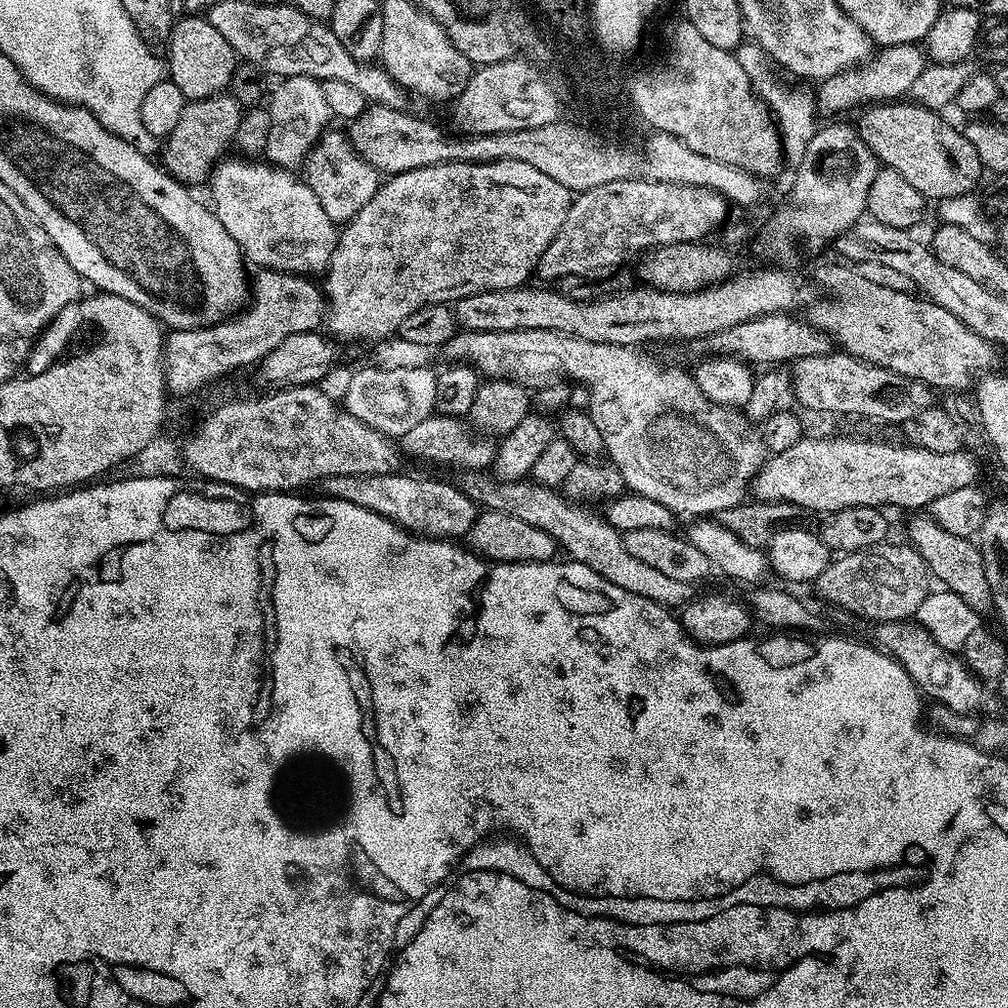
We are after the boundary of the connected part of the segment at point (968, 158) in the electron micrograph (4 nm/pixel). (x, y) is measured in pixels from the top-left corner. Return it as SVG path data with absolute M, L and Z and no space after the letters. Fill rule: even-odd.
M876 102L865 107L860 114L859 134L868 143L868 148L876 159L883 167L898 170L898 174L902 174L902 178L906 178L906 182L910 182L910 186L918 189L929 201L939 202L949 200L952 196L967 196L979 182L982 165L978 150L970 146L959 127L947 124L941 113L932 112L915 102Z

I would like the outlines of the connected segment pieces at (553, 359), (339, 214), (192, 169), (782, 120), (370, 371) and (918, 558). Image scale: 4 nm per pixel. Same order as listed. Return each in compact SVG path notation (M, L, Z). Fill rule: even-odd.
M467 330L457 331L455 336L447 343L449 361L463 362L472 365L481 377L489 380L512 380L516 384L533 386L539 380L547 381L549 378L563 378L565 381L575 382L577 385L584 385L589 390L589 402L586 411L592 416L593 422L598 426L598 431L604 443L604 452L607 459L615 465L622 474L625 489L642 494L646 498L654 498L654 502L662 502L672 513L680 512L687 518L708 518L713 514L718 514L732 506L745 503L744 491L749 491L750 485L756 479L760 468L766 463L766 449L759 431L756 432L750 423L747 415L743 411L727 408L721 404L715 404L702 390L698 390L698 382L691 371L683 372L680 368L667 368L664 364L659 364L652 356L647 356L647 351L637 350L635 347L626 344L607 344L606 342L590 342L577 336L567 336L561 332L551 332L550 330L514 330L513 332L470 332Z
M325 130L316 145L308 151L308 158L302 165L302 179L318 198L319 205L326 210L328 218L335 222L347 222L374 198L382 183L381 173L370 162L366 162L348 141L347 131Z
M231 94L187 101L178 118L178 126L170 130L170 134L162 144L164 171L169 172L174 179L185 186L200 183L203 185L226 152L224 150L233 147L238 122L242 122L244 114L245 109Z
M755 42L741 43L738 55L742 62L742 70L746 70L746 74L750 78L752 89L768 105L768 110L772 113L776 126L780 130L780 139L784 146L787 163L792 166L799 165L806 154L806 146L818 127L818 121L816 121L818 113L813 93L811 91L803 92L802 89L780 80L781 73L774 67L773 61L769 60L768 55L761 50L759 44Z
M360 368L344 388L342 407L383 436L399 438L433 413L436 377L437 373L428 368Z
M892 543L875 544L866 550L837 555L814 582L817 594L832 604L849 608L867 622L912 620L930 591L928 563L911 543Z

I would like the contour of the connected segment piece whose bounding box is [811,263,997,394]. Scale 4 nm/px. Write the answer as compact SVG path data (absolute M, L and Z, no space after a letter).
M840 264L830 265L821 274L819 283L828 287L832 297L822 301L820 305L817 303L811 309L811 319L817 328L824 331L848 355L865 360L867 364L889 368L894 374L902 374L911 380L920 380L933 390L945 388L943 391L948 394L967 393L991 369L988 367L995 362L997 352L992 341L974 334L974 330L958 322L958 318L954 318L950 310L942 310L942 306L932 300L921 298L912 292L895 292L882 286L874 286L874 282L866 282L866 278L862 278L851 267Z

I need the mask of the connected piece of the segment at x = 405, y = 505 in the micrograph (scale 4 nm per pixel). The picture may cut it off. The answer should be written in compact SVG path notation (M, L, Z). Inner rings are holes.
M399 471L386 474L370 474L369 476L331 476L322 482L327 495L333 500L354 502L354 506L362 506L366 510L374 510L374 514L382 514L382 518L393 520L399 528L404 528L421 538L457 538L467 535L470 526L478 515L478 505L455 483L447 484L444 480L423 480L420 476L400 476Z

